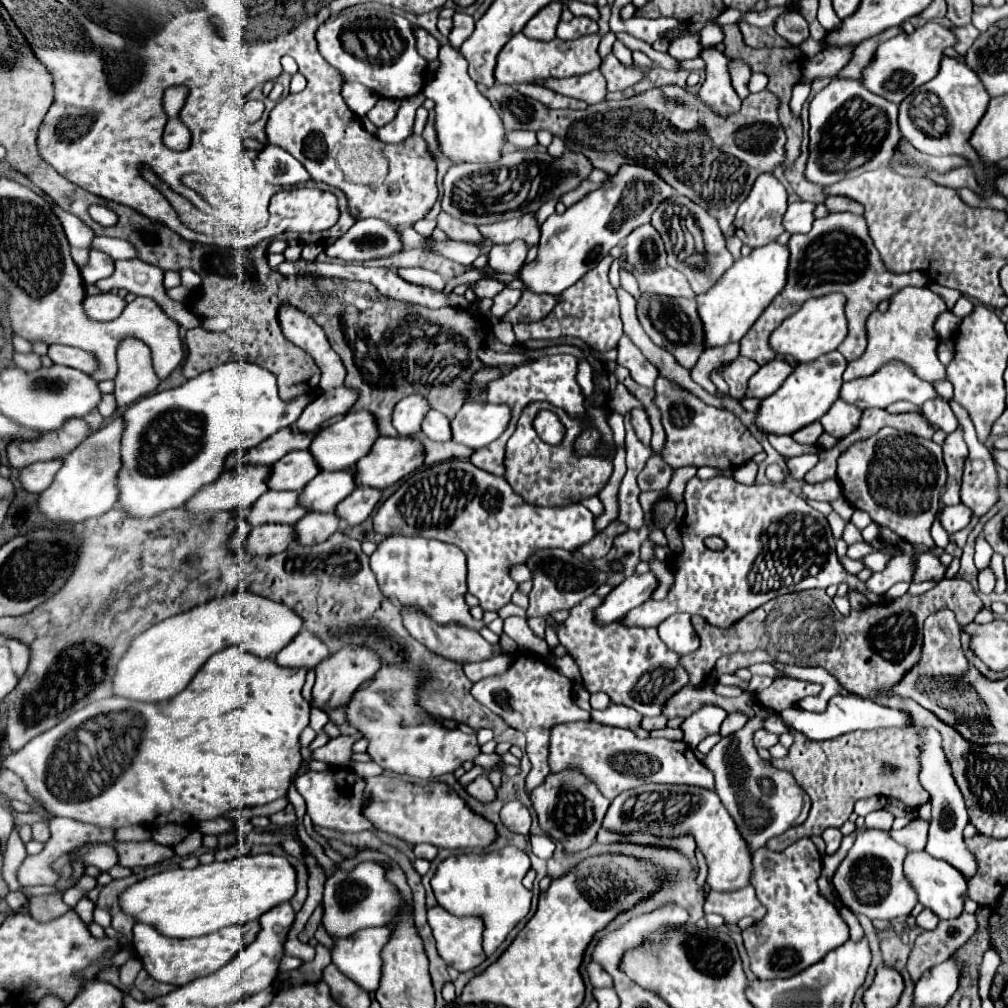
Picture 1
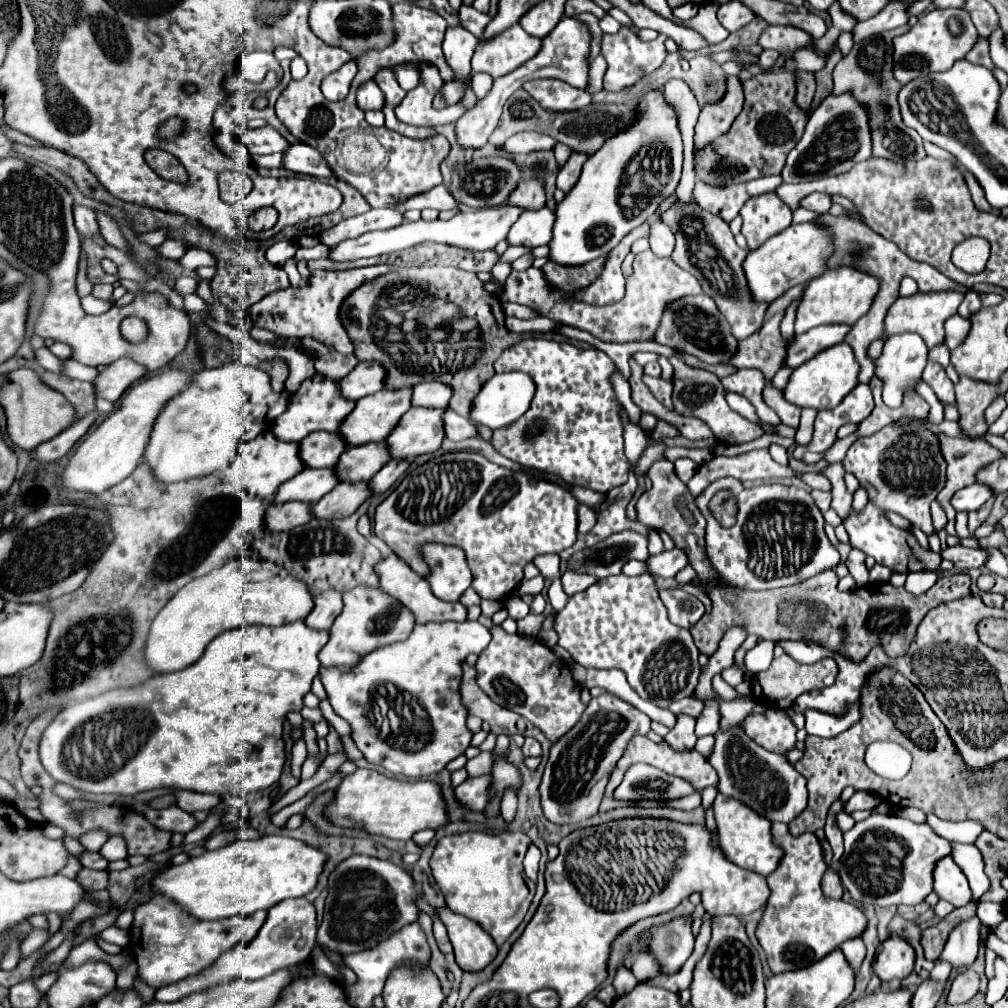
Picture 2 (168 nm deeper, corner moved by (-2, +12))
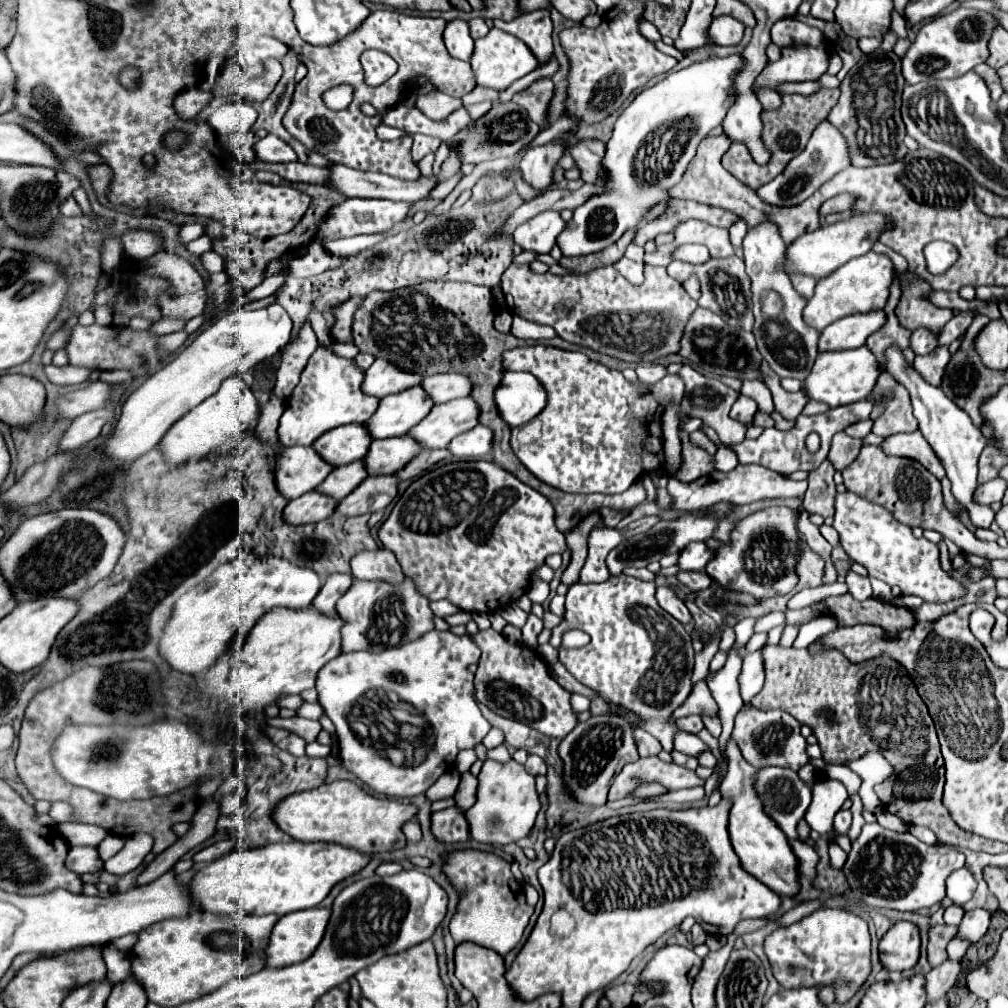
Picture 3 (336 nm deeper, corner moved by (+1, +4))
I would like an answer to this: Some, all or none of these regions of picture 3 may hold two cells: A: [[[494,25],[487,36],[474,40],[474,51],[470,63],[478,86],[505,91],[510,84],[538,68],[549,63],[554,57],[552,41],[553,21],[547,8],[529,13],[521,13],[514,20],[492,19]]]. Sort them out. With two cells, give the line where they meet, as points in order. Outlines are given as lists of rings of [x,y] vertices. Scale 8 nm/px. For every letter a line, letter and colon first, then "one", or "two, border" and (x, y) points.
A: two, border (493, 27), (507, 31), (519, 39), (538, 64)

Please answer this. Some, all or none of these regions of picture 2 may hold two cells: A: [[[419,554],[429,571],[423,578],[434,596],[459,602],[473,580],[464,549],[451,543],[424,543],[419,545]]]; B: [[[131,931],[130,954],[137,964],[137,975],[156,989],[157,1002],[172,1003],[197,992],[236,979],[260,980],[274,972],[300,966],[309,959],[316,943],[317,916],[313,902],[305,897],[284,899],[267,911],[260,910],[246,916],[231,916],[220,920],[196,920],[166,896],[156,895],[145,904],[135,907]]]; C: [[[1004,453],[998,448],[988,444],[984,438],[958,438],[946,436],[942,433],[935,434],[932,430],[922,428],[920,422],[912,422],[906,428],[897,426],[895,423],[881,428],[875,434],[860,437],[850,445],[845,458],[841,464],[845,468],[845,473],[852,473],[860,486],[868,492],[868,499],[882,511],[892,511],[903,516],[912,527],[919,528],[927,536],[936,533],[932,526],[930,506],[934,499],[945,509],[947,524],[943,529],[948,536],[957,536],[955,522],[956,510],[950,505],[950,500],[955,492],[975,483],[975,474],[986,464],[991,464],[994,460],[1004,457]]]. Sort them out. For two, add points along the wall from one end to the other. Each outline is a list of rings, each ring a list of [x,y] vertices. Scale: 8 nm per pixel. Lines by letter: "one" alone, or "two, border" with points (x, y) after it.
A: one
B: two, border (267, 911), (262, 925), (251, 939), (227, 949), (197, 973), (187, 975), (157, 989)
C: two, border (937, 434), (940, 450), (947, 464), (946, 480), (937, 498)

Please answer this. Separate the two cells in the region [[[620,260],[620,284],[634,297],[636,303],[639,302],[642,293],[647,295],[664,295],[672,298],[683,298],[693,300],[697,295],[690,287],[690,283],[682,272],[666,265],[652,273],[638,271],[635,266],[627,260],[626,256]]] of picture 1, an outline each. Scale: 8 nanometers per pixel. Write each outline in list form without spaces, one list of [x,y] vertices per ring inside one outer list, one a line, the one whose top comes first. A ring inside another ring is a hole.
[[[622,256],[619,258],[620,260],[620,284],[622,284],[622,289],[626,290],[626,292],[628,292],[629,294],[631,294],[631,296],[634,297],[634,301],[636,303],[639,302],[639,298],[641,298],[642,292],[638,286],[638,282],[637,280],[632,276],[632,274],[629,274],[628,272],[626,272],[625,268],[624,268],[624,262],[626,261],[627,257],[626,256]]]
[[[627,259],[624,262],[626,272],[637,280],[642,293],[647,295],[664,295],[672,298],[693,300],[697,295],[682,272],[666,265],[652,273],[638,271]]]

